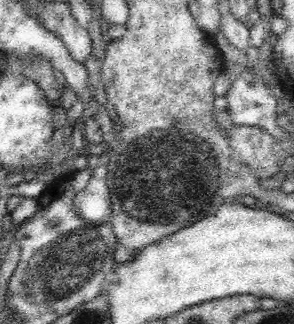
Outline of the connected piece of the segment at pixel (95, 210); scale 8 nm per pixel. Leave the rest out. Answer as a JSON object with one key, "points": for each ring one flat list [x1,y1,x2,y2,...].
{"points":[[97,166,86,188,73,198,74,212,90,224,106,224,112,216,106,170,105,166]]}

